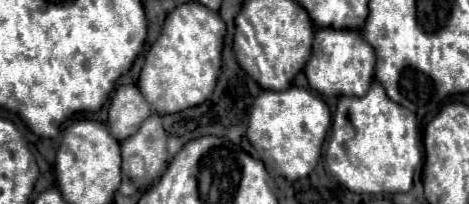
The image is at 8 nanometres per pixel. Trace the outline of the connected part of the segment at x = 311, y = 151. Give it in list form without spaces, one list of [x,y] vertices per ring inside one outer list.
[[[290,87],[286,91],[262,91],[258,95],[258,99],[254,101],[254,107],[252,107],[252,113],[250,113],[248,139],[254,145],[254,149],[258,151],[260,159],[264,161],[267,171],[273,177],[284,177],[288,181],[296,181],[296,179],[302,179],[302,177],[310,175],[312,169],[318,165],[320,149],[322,149],[324,139],[326,139],[330,121],[332,121],[332,117],[330,117],[330,111],[328,111],[326,103],[320,97],[312,95],[304,87]]]

